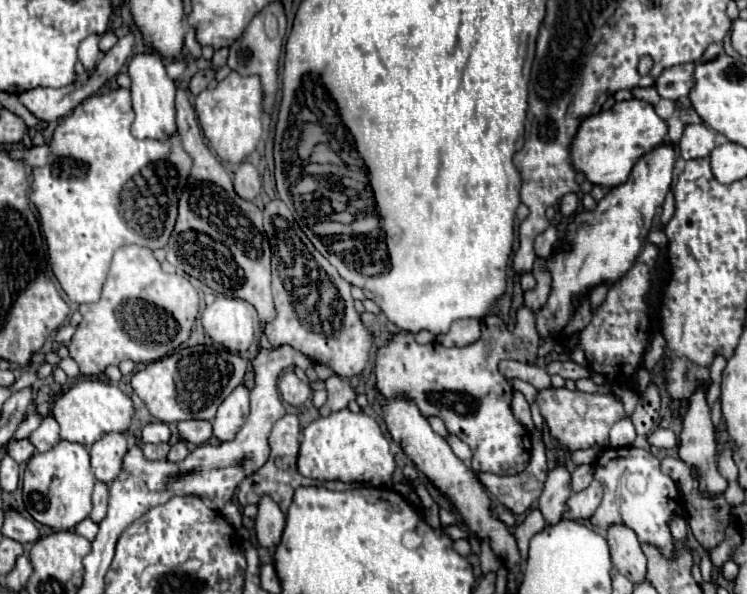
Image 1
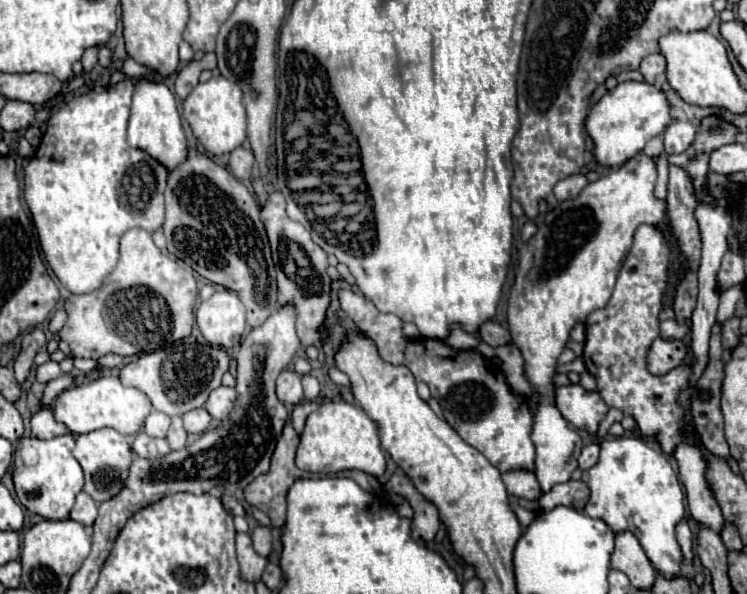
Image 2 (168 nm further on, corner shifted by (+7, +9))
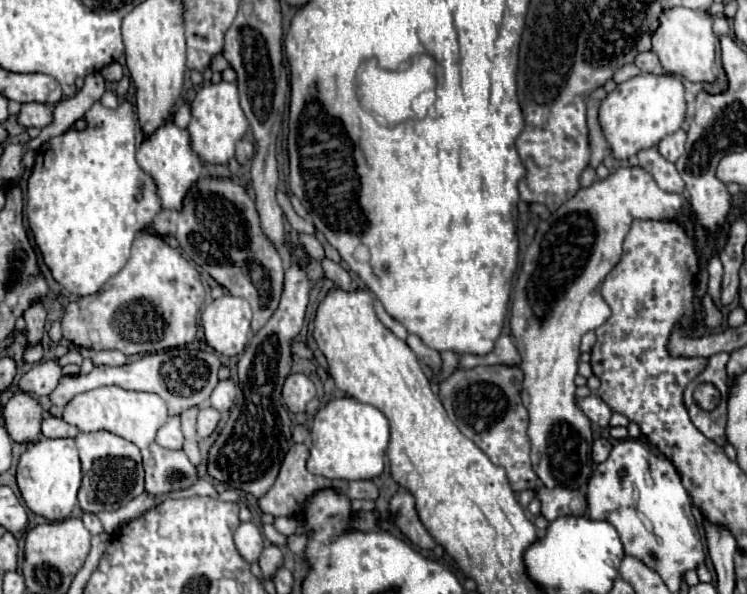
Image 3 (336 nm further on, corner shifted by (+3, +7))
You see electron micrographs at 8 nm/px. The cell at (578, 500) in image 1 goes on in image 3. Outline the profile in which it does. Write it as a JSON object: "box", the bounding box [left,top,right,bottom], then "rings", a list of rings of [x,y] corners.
{"box":[537,487,573,521],"rings":[[[541,487],[541,489],[537,489],[537,499],[541,501],[541,515],[547,521],[553,521],[561,515],[569,515],[571,497],[573,497],[573,493],[569,489],[563,489],[563,487],[555,487],[555,489]]]}

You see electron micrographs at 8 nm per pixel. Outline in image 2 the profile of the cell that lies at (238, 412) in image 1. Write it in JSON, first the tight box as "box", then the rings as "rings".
{"box":[205,385,237,421],"rings":[[[221,385],[221,387],[211,391],[211,395],[205,403],[205,409],[209,411],[209,415],[213,419],[223,421],[231,413],[231,409],[235,405],[235,399],[237,399],[237,391],[233,387],[223,387]]]}

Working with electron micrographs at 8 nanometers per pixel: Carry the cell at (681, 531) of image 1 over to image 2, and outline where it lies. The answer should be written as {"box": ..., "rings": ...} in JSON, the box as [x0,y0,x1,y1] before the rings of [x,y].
{"box":[675,521,693,561],"rings":[[[679,521],[679,525],[675,527],[675,535],[677,535],[677,543],[683,551],[683,557],[685,561],[691,561],[693,559],[693,549],[691,549],[691,529],[685,521]]]}

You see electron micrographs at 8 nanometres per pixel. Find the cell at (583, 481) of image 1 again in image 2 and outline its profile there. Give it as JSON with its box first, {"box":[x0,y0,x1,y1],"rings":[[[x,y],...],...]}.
{"box":[577,443,599,471],"rings":[[[591,443],[591,445],[583,447],[583,451],[581,451],[579,459],[577,459],[579,461],[579,469],[587,471],[589,467],[593,467],[597,463],[597,459],[599,459],[599,445],[597,443]]]}

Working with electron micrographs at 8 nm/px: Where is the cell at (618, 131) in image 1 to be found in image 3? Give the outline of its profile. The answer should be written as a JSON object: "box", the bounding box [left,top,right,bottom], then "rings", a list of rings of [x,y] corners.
{"box":[599,73,685,159],"rings":[[[641,73],[625,83],[619,83],[599,107],[599,121],[609,147],[617,159],[629,159],[641,149],[657,145],[665,135],[681,129],[685,119],[685,87],[681,77]]]}

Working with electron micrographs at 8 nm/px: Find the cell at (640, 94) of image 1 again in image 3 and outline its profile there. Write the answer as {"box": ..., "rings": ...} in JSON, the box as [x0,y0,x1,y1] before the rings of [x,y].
{"box":[613,65,641,83],"rings":[[[625,65],[625,67],[621,67],[621,69],[615,71],[613,81],[615,81],[615,83],[623,83],[623,81],[627,81],[627,79],[639,75],[639,73],[641,73],[641,71],[639,71],[635,65]]]}

